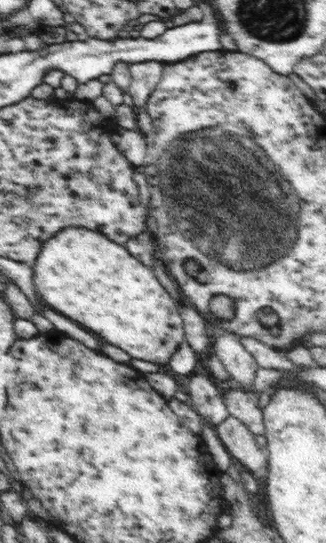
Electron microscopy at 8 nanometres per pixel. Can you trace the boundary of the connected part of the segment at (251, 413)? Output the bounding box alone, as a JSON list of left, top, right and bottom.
[224,389,265,435]

